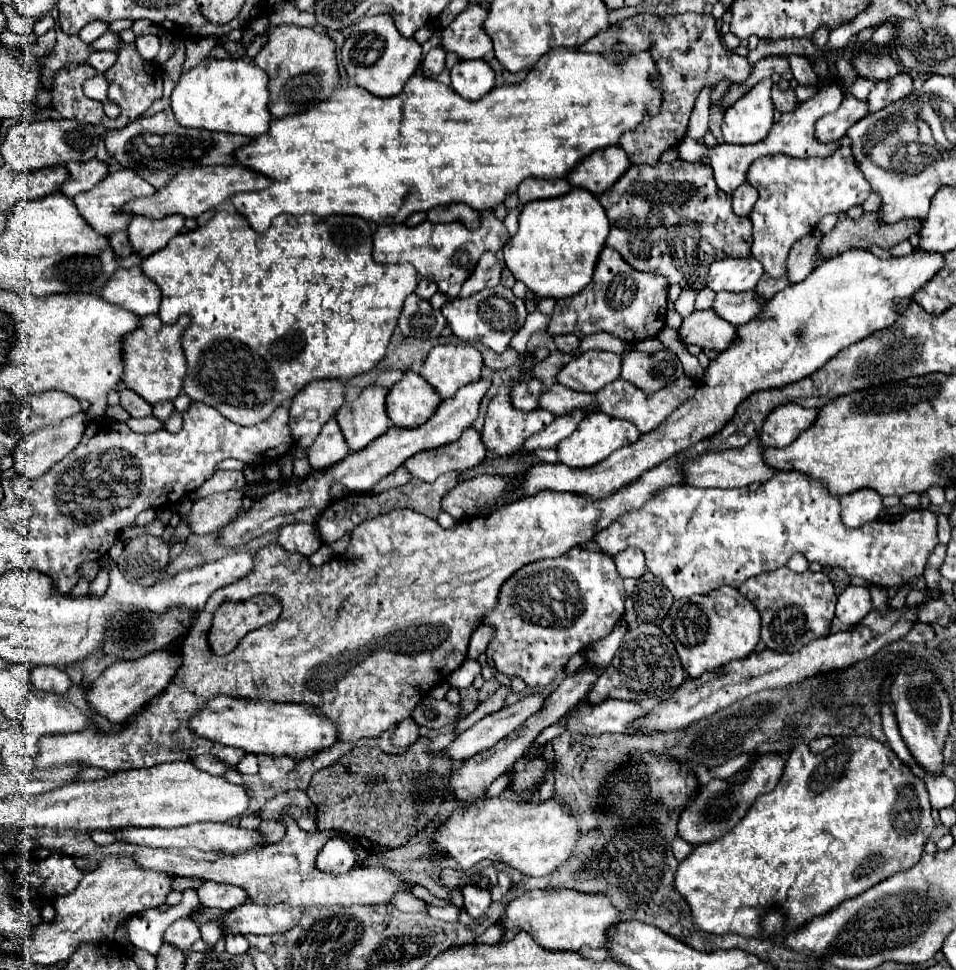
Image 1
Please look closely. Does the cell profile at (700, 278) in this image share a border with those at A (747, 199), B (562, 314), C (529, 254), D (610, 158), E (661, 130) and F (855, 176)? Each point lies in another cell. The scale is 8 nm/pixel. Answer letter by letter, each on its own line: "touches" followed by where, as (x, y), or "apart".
A: touches (733, 211)
B: touches (637, 269)
C: touches (606, 217)
D: touches (615, 181)
E: touches (646, 163)
F: touches (751, 234)

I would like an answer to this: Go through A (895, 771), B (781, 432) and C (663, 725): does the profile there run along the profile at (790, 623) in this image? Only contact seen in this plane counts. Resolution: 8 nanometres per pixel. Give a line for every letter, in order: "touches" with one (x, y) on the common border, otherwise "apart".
A: apart
B: apart
C: touches (800, 648)

